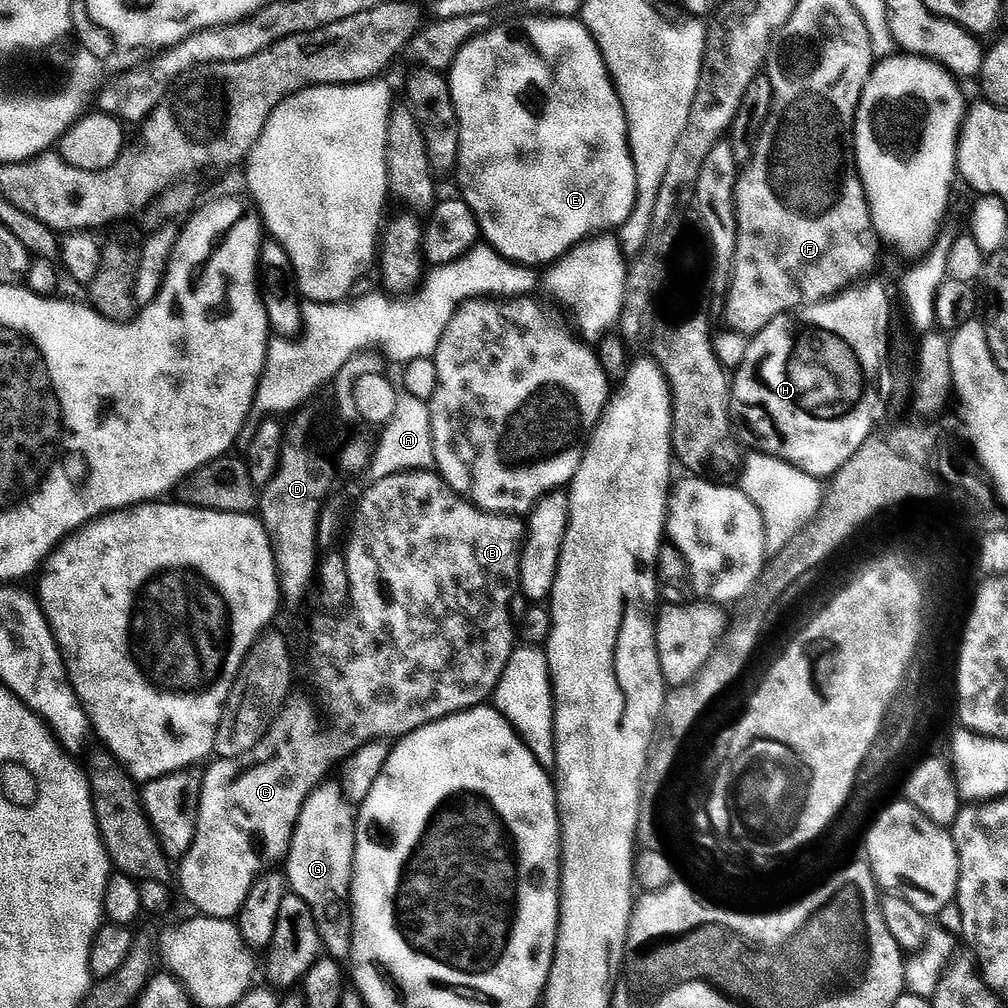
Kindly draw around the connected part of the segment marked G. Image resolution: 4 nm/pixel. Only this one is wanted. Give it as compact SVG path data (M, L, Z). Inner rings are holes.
M328 778L321 782L308 795L308 800L300 812L301 821L313 820L308 832L316 836L320 844L311 844L304 840L293 843L288 849L286 865L286 884L291 895L297 896L310 908L316 920L317 930L321 934L323 951L337 962L348 962L352 959L352 867L356 861L356 845L328 844L332 836L355 837L358 812L344 792Z

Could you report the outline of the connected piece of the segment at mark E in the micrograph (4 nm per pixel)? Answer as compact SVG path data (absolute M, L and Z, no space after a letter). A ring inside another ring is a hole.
M528 18L521 28L499 28L493 26L486 32L468 40L462 46L462 50L456 55L456 61L453 62L450 71L447 73L446 87L452 97L452 107L456 109L456 117L460 123L460 145L458 146L458 154L456 155L456 163L454 165L454 173L456 172L456 180L460 183L459 195L468 204L473 215L476 216L476 224L480 228L480 236L483 243L492 248L499 256L505 260L519 264L521 266L537 266L536 264L544 264L543 266L551 265L553 262L559 261L570 250L569 246L583 244L585 240L595 237L597 234L607 233L609 230L620 229L628 218L631 216L632 208L636 202L636 167L632 161L632 151L628 145L628 119L624 113L624 107L620 101L620 95L616 92L616 86L612 82L612 76L608 73L606 62L602 58L600 48L594 42L594 38L587 30L584 29L583 23L576 18ZM480 76L485 76L488 81L485 82L484 100L480 100Z

